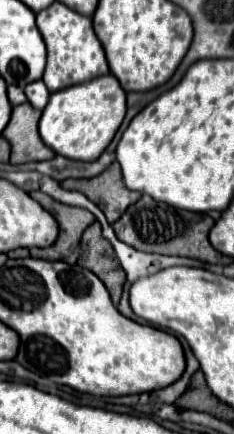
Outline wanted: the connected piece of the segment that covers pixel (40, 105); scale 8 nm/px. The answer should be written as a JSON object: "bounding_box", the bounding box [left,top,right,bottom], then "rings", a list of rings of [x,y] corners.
{"bounding_box":[24,81,50,109],"rings":[[[34,81],[34,83],[28,83],[26,89],[24,89],[28,101],[36,107],[36,109],[44,109],[46,103],[48,103],[48,97],[50,97],[50,91],[46,89],[46,85],[42,81]]]}

